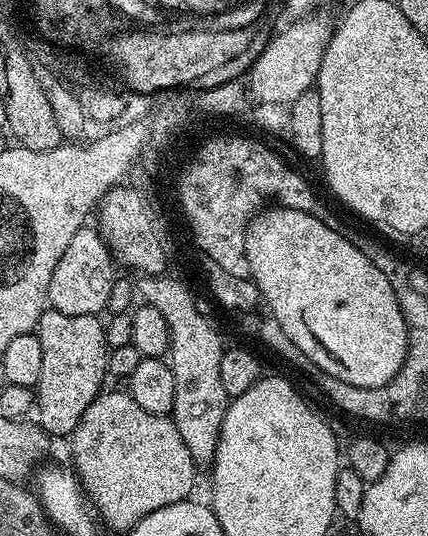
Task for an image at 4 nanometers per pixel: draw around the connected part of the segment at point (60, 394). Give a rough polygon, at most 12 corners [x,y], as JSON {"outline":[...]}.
{"outline":[[42,312],[36,423],[73,436],[108,379],[98,315]]}

